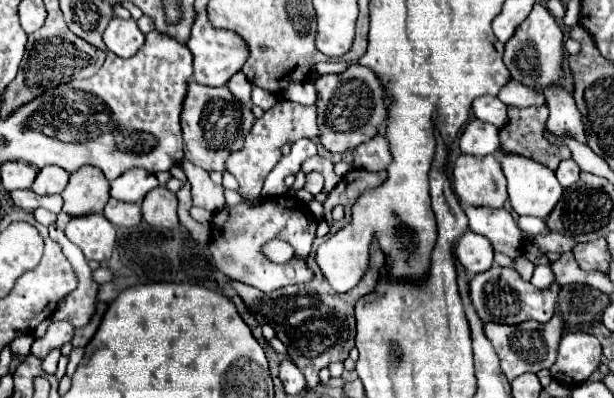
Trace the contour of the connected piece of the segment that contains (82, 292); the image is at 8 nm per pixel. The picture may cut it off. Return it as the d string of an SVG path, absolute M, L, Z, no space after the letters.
M52 224L48 230L50 230L50 238L60 244L62 252L72 262L76 276L78 276L78 288L70 296L66 296L66 300L62 300L62 304L58 304L58 310L54 312L52 320L54 322L70 320L76 328L86 326L96 312L96 296L98 296L100 284L94 282L92 270L90 270L88 260L84 258L82 250L78 250L56 224Z

